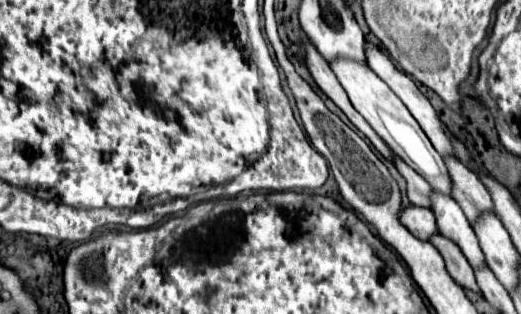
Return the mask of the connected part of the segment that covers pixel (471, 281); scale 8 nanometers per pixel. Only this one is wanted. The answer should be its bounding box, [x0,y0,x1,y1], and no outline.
[431,234,481,294]

